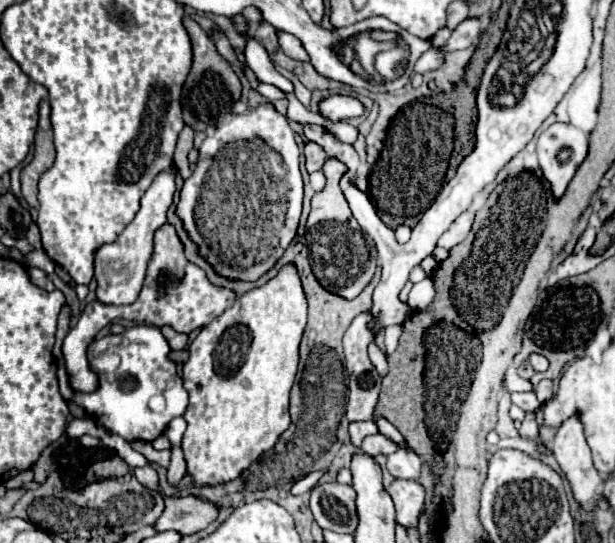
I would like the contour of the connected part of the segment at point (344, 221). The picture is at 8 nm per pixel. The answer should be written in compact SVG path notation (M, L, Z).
M327 158L327 162L323 164L323 172L327 176L327 184L321 192L313 196L311 214L307 218L311 270L325 290L345 300L353 300L375 276L377 268L375 242L361 230L361 226L357 226L357 220L353 218L349 204L341 192L339 180L347 172L347 166L337 158Z

